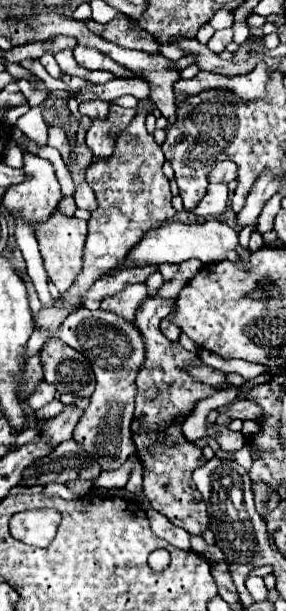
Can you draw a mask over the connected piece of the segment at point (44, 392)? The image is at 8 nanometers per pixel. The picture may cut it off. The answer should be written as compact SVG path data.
M40 382L40 386L36 388L36 394L32 394L32 398L28 398L28 404L32 406L32 410L40 410L42 406L50 404L54 400L56 390L52 390L52 386L48 386L48 382Z

